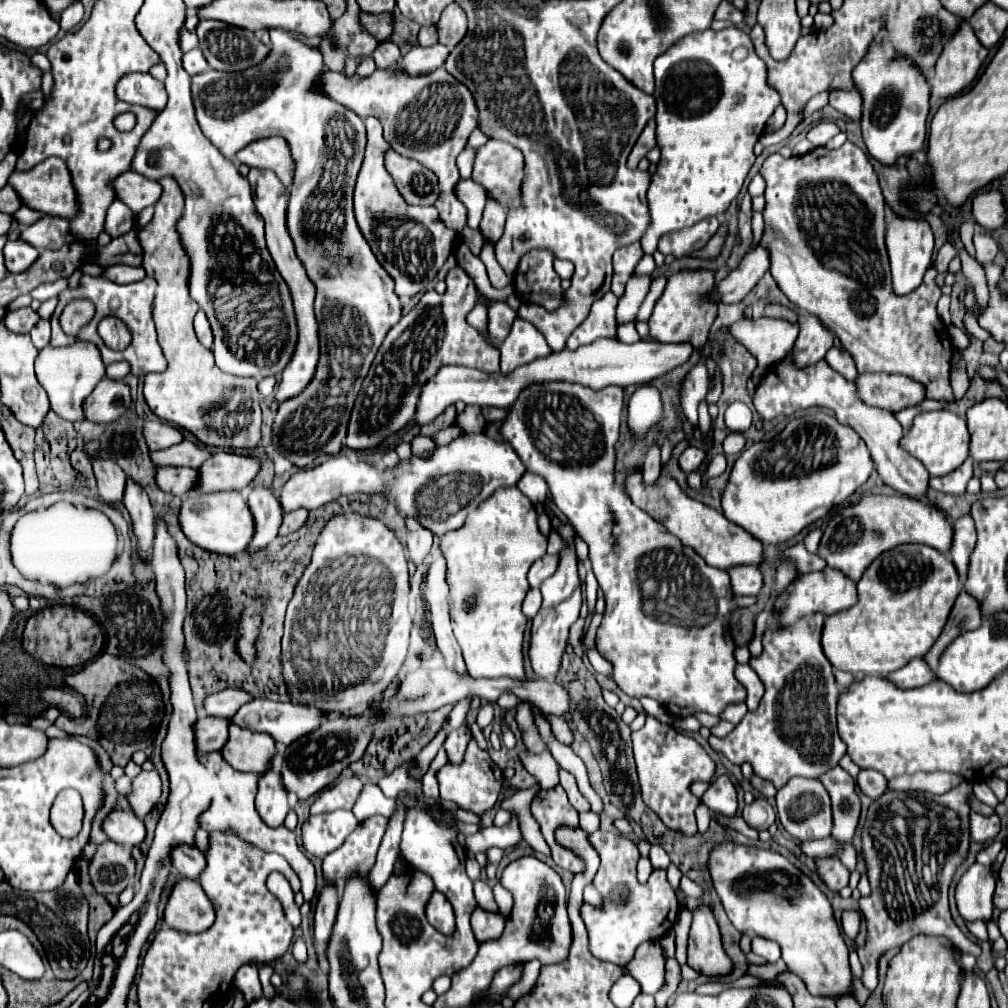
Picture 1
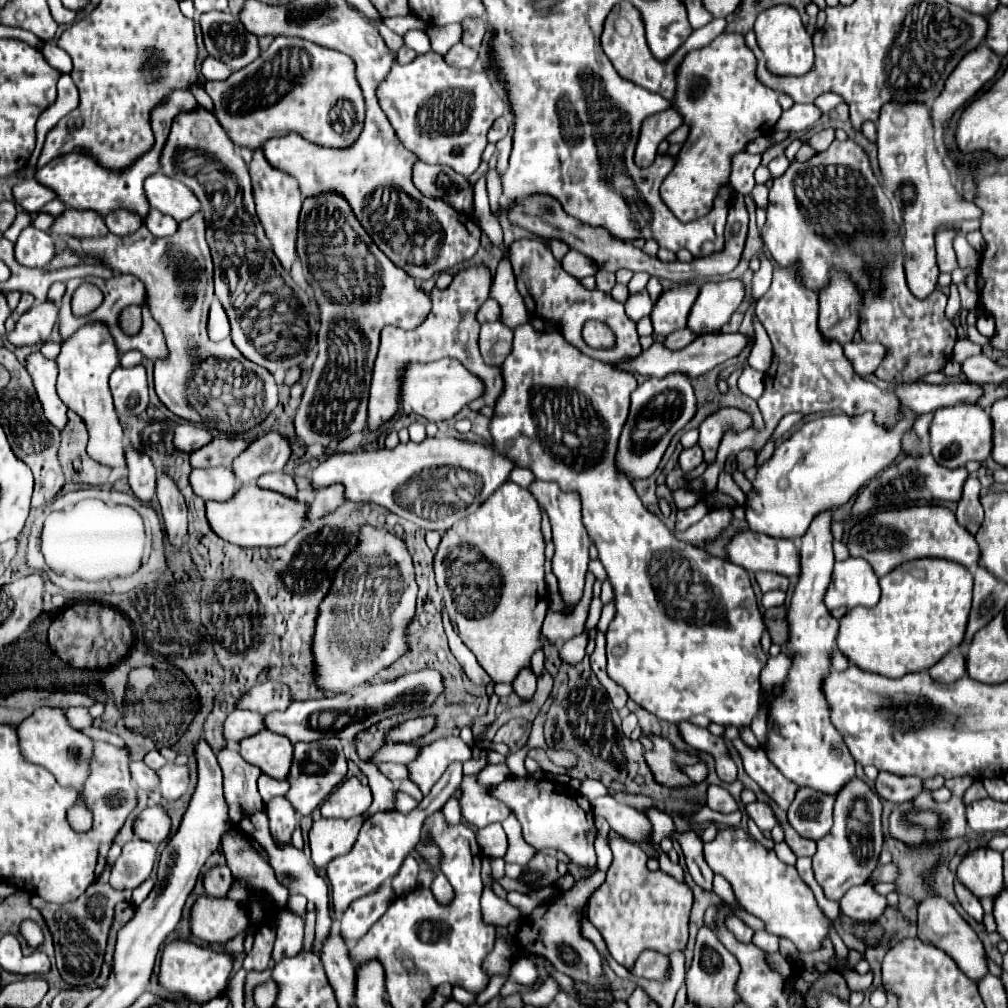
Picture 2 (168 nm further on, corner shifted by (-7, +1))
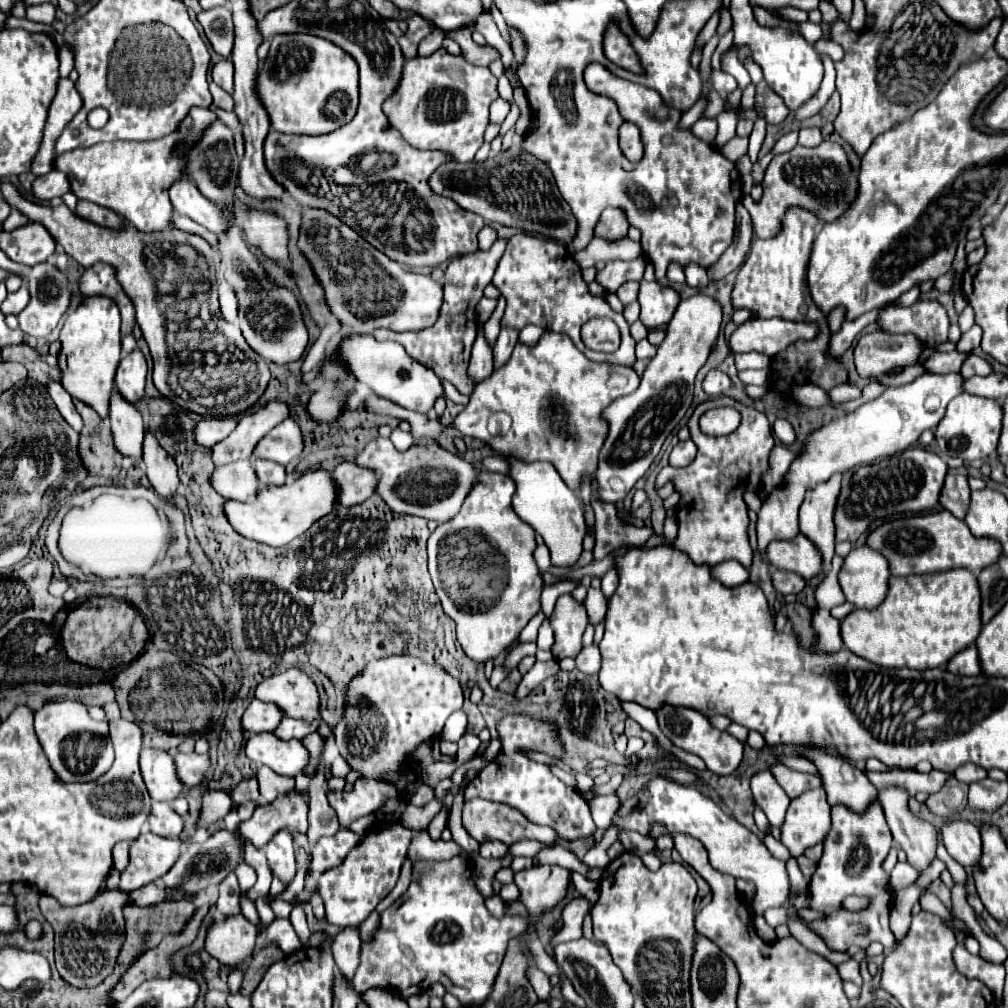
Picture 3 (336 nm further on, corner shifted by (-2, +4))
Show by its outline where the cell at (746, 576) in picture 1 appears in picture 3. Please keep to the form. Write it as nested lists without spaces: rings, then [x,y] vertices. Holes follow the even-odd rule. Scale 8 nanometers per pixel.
[[[772,570],[772,582],[780,594],[798,594],[806,586],[800,574],[788,572],[788,570]]]

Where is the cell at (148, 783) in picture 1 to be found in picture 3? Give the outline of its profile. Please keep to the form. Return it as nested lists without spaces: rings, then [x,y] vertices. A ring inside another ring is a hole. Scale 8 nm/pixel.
[[[176,754],[176,768],[180,774],[180,780],[186,786],[198,786],[204,776],[206,770],[210,766],[210,756],[208,754]]]

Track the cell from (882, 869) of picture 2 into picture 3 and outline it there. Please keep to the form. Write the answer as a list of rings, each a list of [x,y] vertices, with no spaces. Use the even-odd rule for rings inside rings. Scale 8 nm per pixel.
[[[898,862],[896,868],[892,870],[892,886],[894,890],[906,888],[910,884],[914,884],[920,878],[920,870],[916,870],[910,862]]]

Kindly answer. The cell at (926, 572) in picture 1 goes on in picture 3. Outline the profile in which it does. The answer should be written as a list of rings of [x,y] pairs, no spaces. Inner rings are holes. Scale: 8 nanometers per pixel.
[[[970,570],[890,578],[886,600],[874,610],[854,610],[842,622],[842,640],[848,650],[892,668],[938,668],[950,662],[954,654],[976,642],[980,622],[980,588]]]

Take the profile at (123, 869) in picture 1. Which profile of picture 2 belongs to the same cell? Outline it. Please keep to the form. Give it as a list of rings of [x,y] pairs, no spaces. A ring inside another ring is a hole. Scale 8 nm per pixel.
[[[133,839],[123,847],[119,859],[115,861],[109,883],[115,889],[135,889],[151,875],[155,863],[157,863],[155,845],[141,839]]]

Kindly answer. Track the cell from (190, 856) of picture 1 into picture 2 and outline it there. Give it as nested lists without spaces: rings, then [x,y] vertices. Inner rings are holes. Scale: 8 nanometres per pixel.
[[[215,865],[203,875],[203,887],[209,897],[223,897],[229,891],[231,881],[233,879],[227,865]]]

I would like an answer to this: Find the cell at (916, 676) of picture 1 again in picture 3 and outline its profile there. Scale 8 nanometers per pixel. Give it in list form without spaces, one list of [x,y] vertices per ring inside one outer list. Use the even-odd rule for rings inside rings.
[[[976,644],[968,646],[966,650],[958,652],[948,664],[946,670],[952,670],[956,674],[964,674],[964,676],[976,676],[982,672],[980,668],[980,656],[978,656],[978,648]]]

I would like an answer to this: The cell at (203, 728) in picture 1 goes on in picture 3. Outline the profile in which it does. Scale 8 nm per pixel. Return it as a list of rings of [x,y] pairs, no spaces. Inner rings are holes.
[[[252,700],[246,714],[242,716],[244,732],[274,732],[280,724],[284,712],[276,704],[268,704],[262,700]]]

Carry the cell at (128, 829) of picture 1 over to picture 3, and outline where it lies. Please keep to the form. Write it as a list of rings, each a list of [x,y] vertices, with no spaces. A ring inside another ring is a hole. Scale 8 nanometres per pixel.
[[[158,802],[150,814],[150,830],[164,838],[178,838],[184,830],[184,820],[170,802]]]

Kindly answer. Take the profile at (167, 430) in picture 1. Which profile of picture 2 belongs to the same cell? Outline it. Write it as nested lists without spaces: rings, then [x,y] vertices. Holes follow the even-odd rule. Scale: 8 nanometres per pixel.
[[[181,423],[175,427],[175,433],[173,433],[173,445],[179,451],[193,451],[209,441],[211,441],[209,429],[207,427],[203,429],[201,425],[195,425],[195,423]]]

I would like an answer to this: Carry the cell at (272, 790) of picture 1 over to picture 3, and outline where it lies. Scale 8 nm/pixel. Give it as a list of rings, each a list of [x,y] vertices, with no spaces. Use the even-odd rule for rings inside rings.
[[[280,830],[272,842],[266,846],[266,858],[272,870],[272,876],[282,880],[286,886],[296,876],[296,862],[294,862],[294,848],[292,848],[292,836],[288,830]]]

